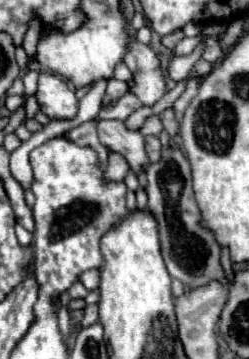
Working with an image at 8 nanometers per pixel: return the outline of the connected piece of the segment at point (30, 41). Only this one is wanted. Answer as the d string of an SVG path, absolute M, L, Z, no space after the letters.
M33 20L33 22L31 22L31 26L29 26L29 30L27 30L27 36L25 36L25 40L23 40L23 50L27 52L29 62L33 62L33 60L35 60L35 48L37 48L37 42L39 42L37 26L39 26L39 22L37 22L37 20Z

